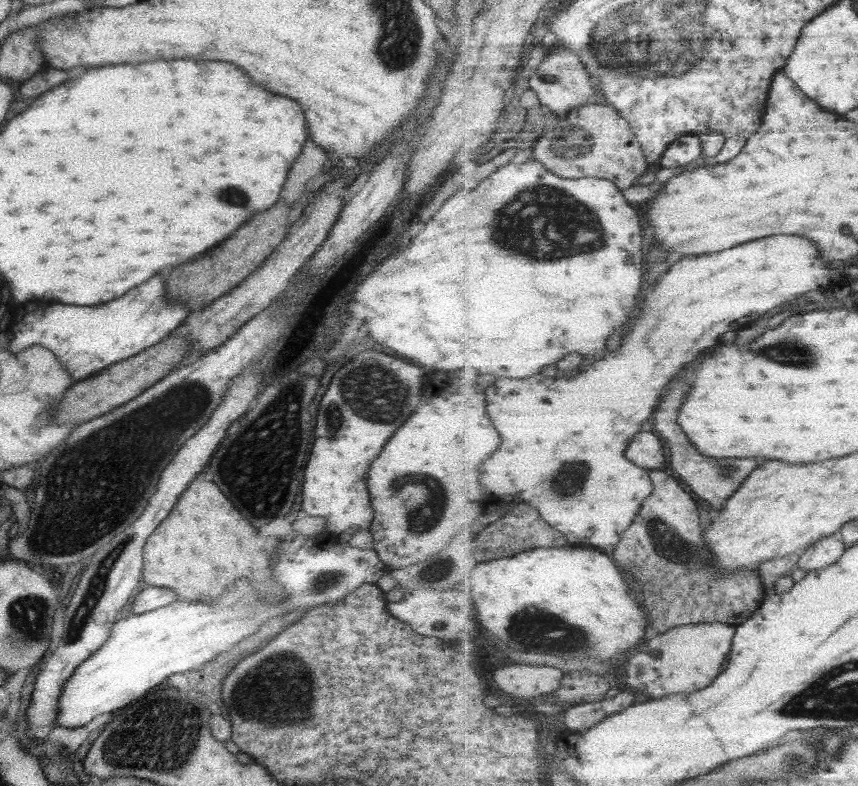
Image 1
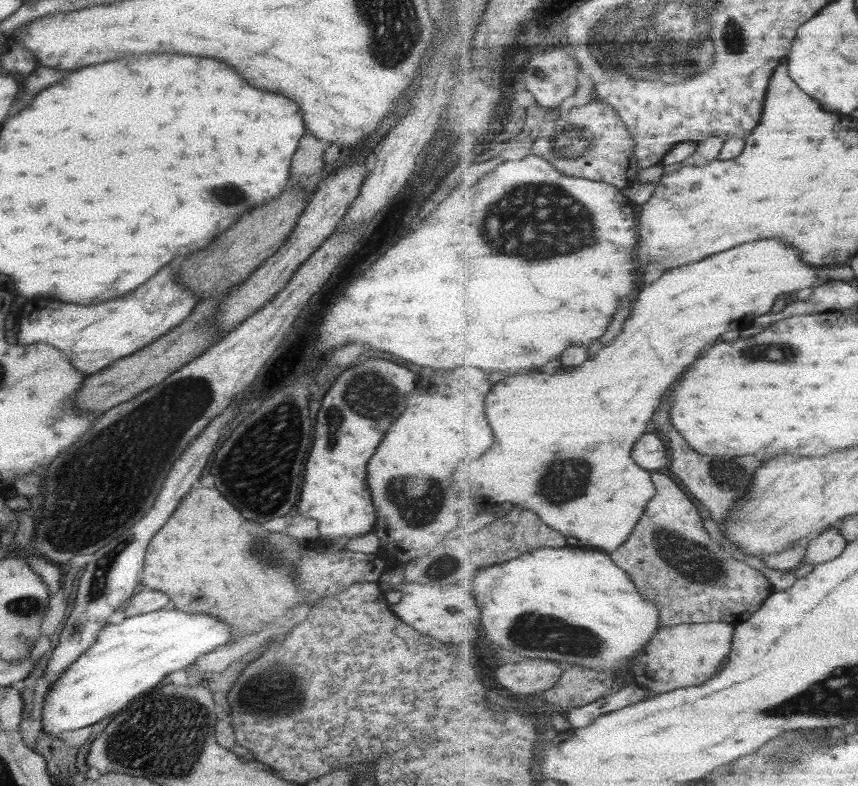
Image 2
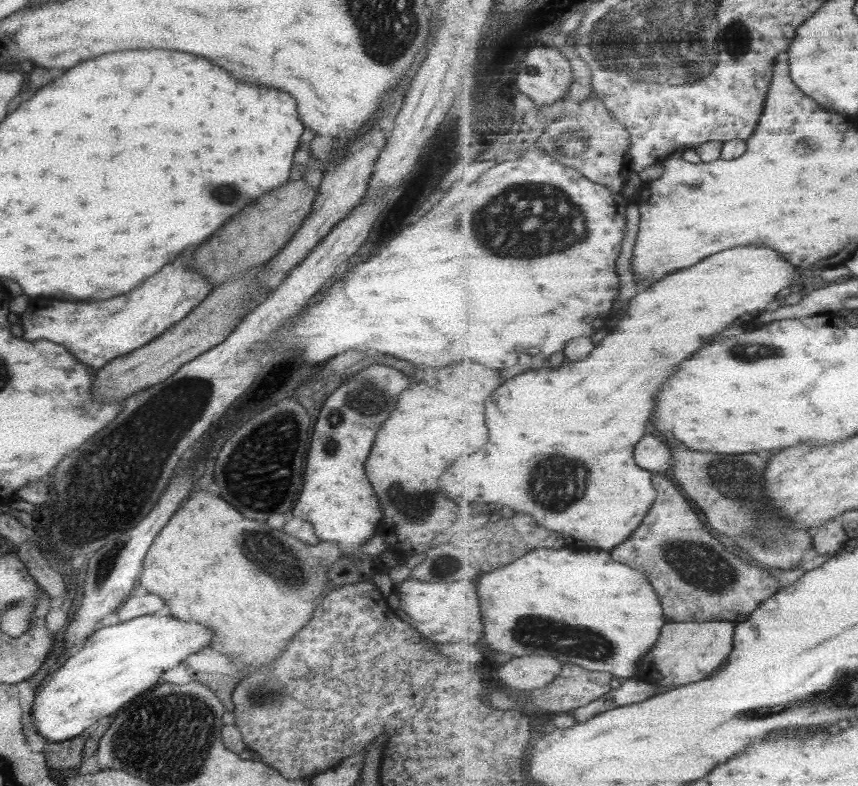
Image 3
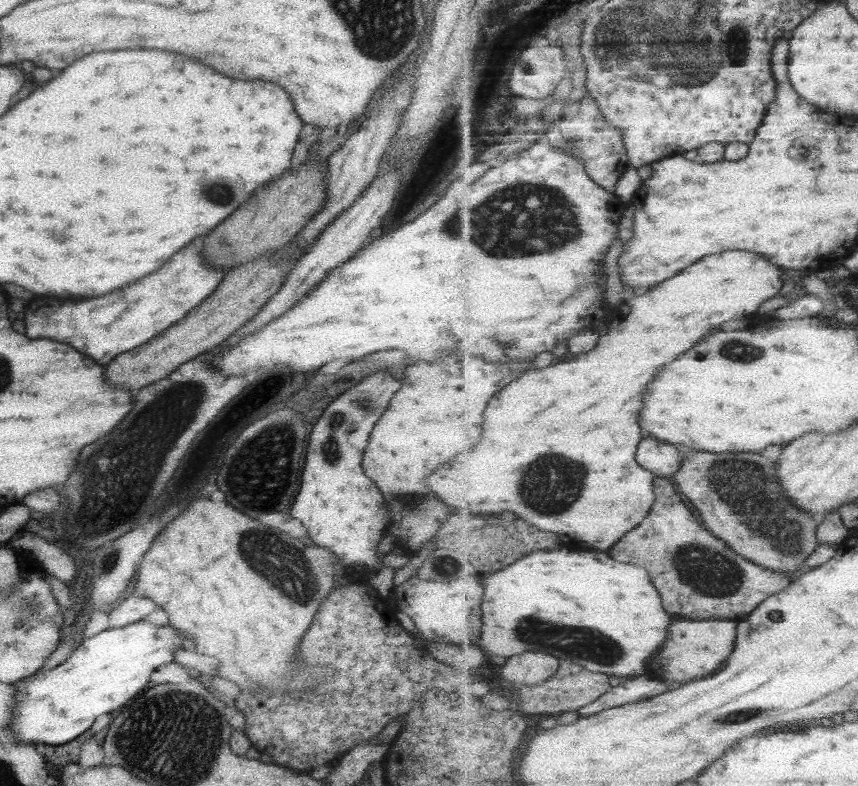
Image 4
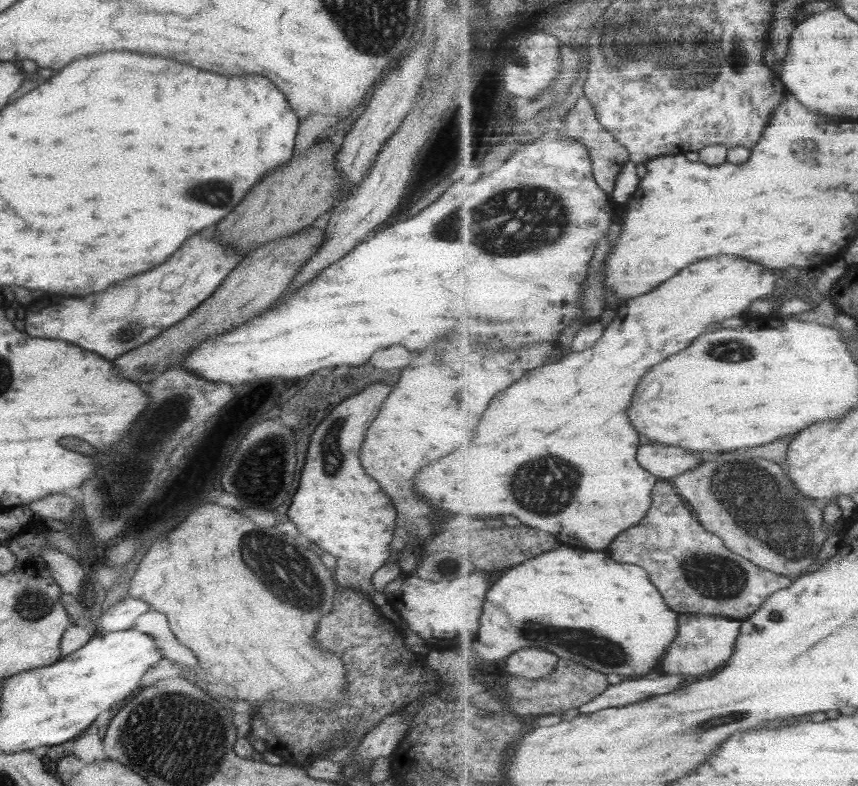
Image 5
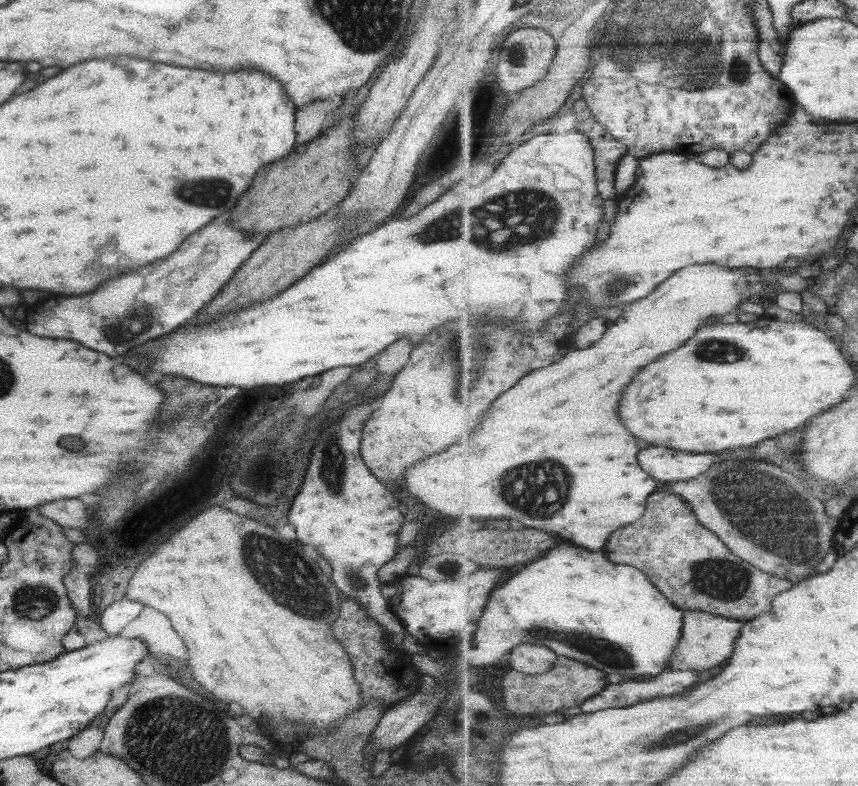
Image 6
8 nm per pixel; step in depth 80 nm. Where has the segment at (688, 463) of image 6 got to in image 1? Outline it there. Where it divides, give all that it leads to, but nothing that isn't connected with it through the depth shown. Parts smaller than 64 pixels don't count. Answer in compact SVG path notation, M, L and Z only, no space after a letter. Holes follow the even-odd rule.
M641 431L630 442L626 450L627 458L631 458L634 463L647 469L661 468L667 458L663 452L663 442L659 440L655 433L651 431Z

